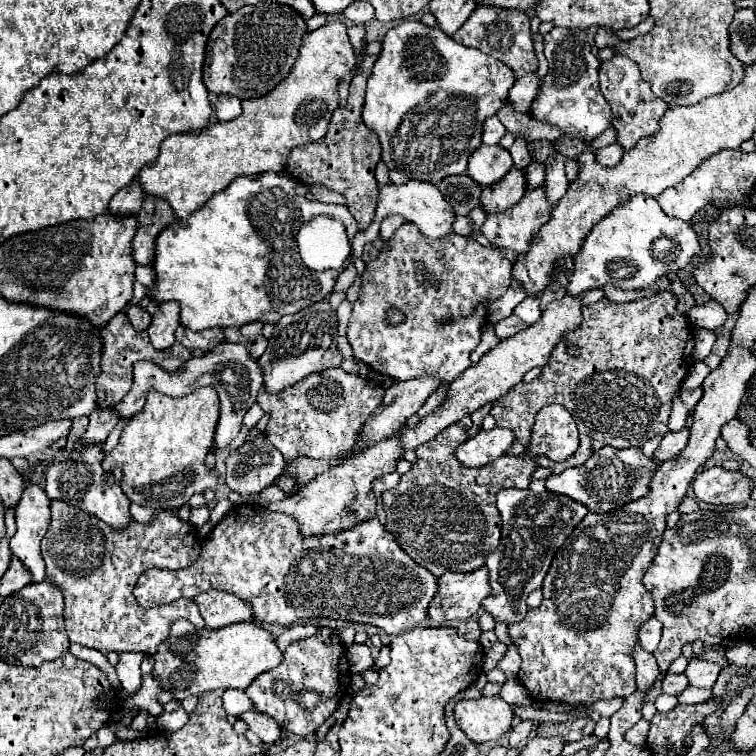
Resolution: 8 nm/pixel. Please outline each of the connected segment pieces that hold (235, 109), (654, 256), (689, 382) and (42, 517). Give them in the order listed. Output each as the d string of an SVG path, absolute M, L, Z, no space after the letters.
M223 94L219 96L217 104L215 104L215 112L217 112L217 118L221 122L229 122L229 120L235 120L243 110L241 110L241 100L235 98L235 96L229 96L229 94Z
M633 196L625 206L615 208L593 226L573 258L573 276L569 278L567 292L583 294L585 290L603 288L605 284L625 290L649 288L657 278L689 266L695 258L705 258L705 254L691 224L665 216L655 198Z
M693 362L691 368L689 368L687 378L683 380L683 386L681 386L681 388L697 388L697 386L701 386L701 382L705 380L705 376L707 376L709 372L711 372L711 370L709 370L703 362Z
M37 484L27 486L19 504L15 506L17 532L11 538L11 552L31 572L33 582L41 582L45 578L45 564L41 560L39 542L49 528L49 520L49 498L45 490Z

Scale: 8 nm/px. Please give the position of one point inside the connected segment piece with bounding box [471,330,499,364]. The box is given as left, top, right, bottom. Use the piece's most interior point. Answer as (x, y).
(488, 339)

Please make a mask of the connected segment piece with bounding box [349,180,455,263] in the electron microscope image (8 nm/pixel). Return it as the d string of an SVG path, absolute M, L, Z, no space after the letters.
M409 180L405 184L385 184L379 186L379 194L377 194L377 208L375 208L375 217L369 228L363 232L358 232L352 242L352 254L349 257L351 263L355 263L358 258L362 257L364 245L373 242L379 231L379 224L385 216L389 214L399 214L403 216L407 222L413 222L419 226L419 230L429 236L429 238L443 238L445 234L451 232L451 224L453 224L453 210L451 206L445 202L445 198L441 196L441 192L437 190L435 184L429 182L419 182L419 180Z

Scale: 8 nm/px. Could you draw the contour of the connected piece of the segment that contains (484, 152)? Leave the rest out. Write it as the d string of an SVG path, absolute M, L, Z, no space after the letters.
M481 144L481 148L477 148L477 152L473 152L473 156L469 158L467 174L485 188L491 186L493 182L499 182L511 168L513 162L505 148L501 148L499 144L497 146Z

